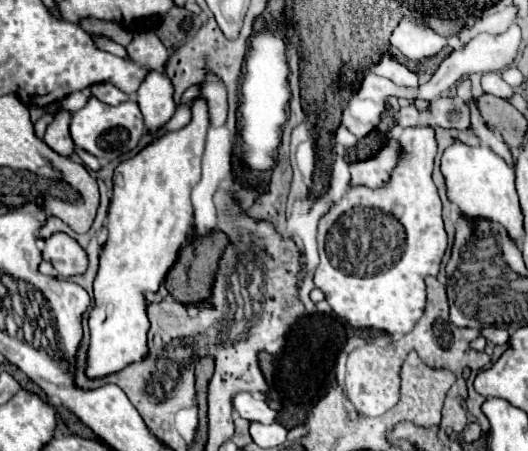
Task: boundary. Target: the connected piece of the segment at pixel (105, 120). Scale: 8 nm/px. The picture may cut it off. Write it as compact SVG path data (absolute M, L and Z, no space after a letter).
M90 97L88 103L72 115L72 123L70 123L70 133L72 139L78 147L82 147L84 151L92 153L94 157L102 159L102 161L112 161L120 155L124 155L126 151L132 151L140 137L144 135L144 121L142 121L142 113L140 107L134 99L128 99L116 107L98 101L96 97Z

